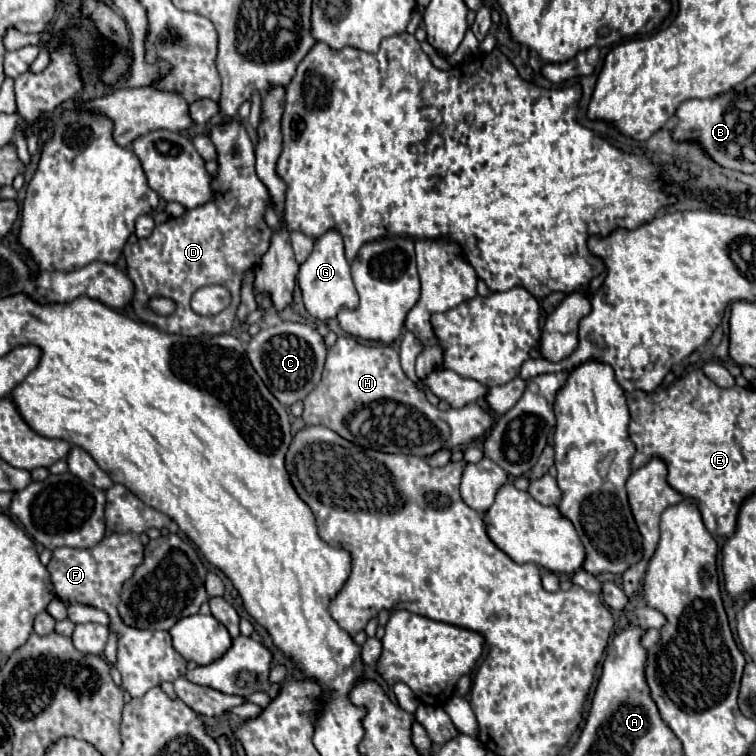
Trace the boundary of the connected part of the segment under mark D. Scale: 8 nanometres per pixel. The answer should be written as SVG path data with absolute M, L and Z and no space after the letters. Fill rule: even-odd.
M238 120L216 124L210 130L210 140L218 152L218 170L212 176L212 190L218 196L202 206L186 210L178 218L158 224L150 238L138 240L132 246L126 244L124 248L128 278L134 282L132 310L142 322L168 334L200 336L230 332L236 320L244 276L260 264L272 240L272 230L264 218L272 196L256 176L254 144L244 124ZM210 284L228 288L232 302L220 314L200 316L190 308L190 298L198 288ZM154 296L172 298L176 302L176 312L170 318L146 318L146 300Z

